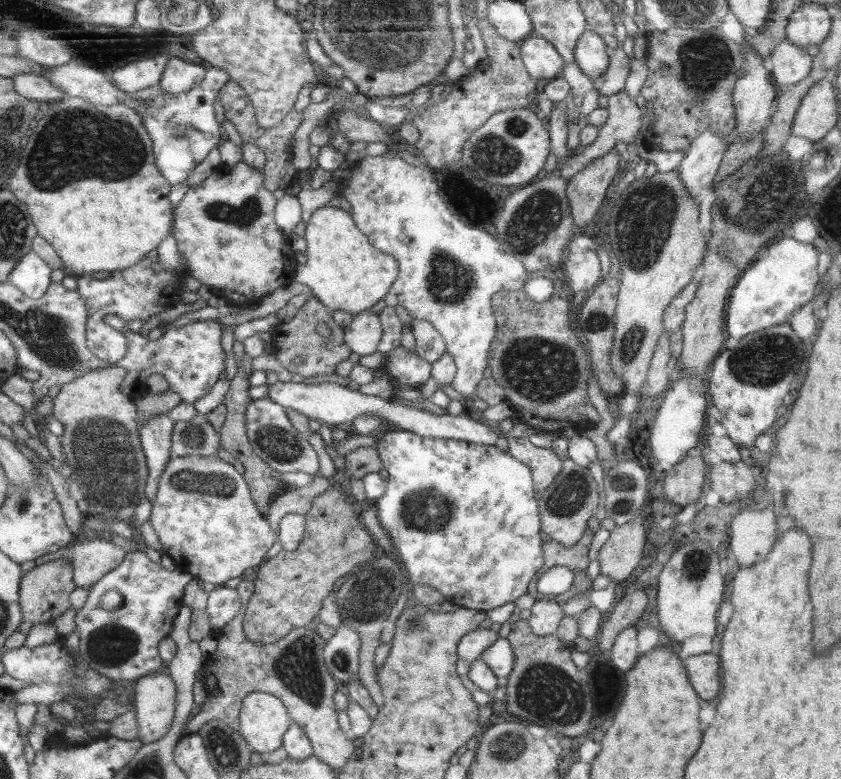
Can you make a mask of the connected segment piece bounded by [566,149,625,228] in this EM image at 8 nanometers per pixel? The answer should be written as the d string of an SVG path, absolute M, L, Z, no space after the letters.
M612 149L591 160L580 172L567 179L567 197L576 226L590 224L615 178L623 169L625 157Z

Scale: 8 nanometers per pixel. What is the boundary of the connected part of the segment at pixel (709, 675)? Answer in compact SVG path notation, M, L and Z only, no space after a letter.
M706 653L685 657L684 666L690 684L700 698L710 700L720 694L721 666L717 655Z

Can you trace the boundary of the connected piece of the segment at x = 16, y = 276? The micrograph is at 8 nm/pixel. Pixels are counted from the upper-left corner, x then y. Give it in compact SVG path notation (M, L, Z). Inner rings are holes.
M31 250L14 266L7 282L16 286L27 298L38 300L52 284L52 272L53 269Z

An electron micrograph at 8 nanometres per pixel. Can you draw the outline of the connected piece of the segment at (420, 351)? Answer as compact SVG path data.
M413 319L411 328L416 340L415 353L427 363L436 362L445 353L444 338L426 320Z

